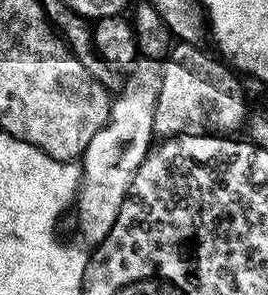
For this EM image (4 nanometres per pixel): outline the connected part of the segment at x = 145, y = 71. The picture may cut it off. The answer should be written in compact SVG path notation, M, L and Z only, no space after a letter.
M142 58L135 63L135 68L122 92L113 99L107 122L91 138L80 159L80 189L74 213L76 212L78 230L90 246L100 244L113 229L122 202L133 184L134 175L148 156L156 136L153 124L158 92L161 90L160 64Z

